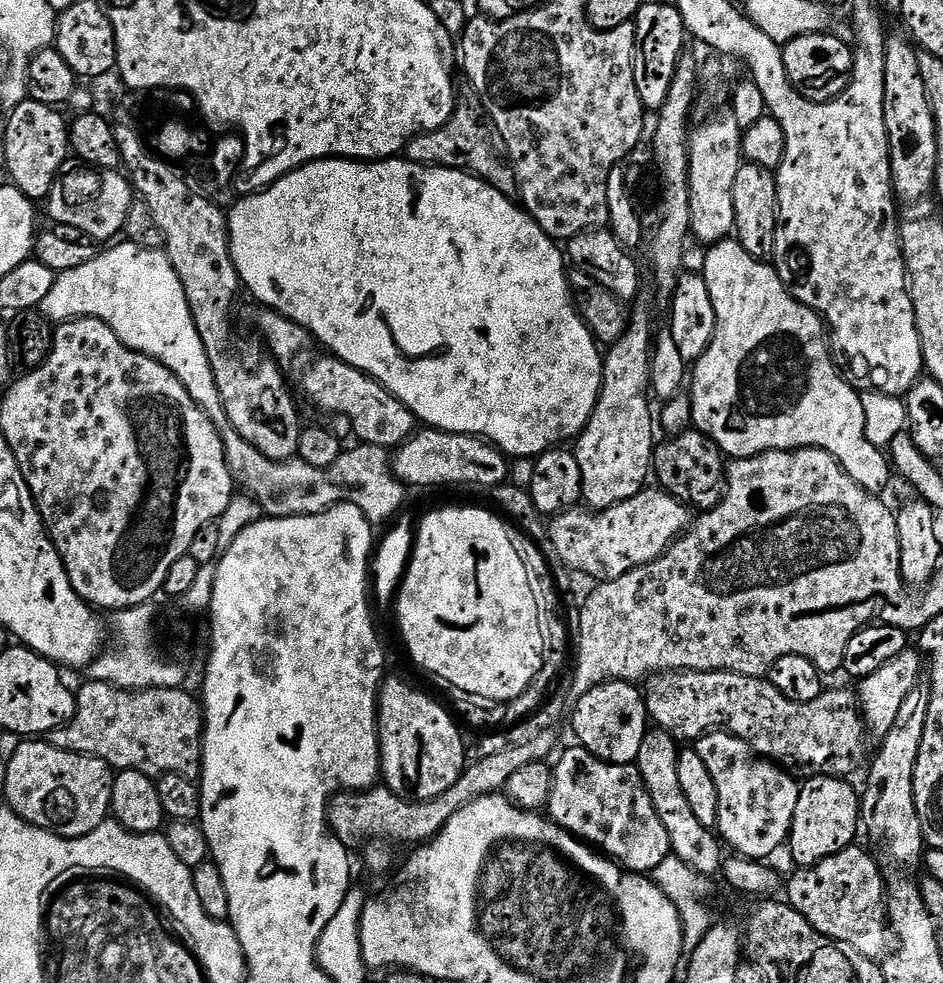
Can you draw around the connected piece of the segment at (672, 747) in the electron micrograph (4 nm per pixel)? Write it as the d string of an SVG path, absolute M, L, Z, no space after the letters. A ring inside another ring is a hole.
M649 730L642 738L642 750L638 750L635 766L642 774L646 790L654 802L654 810L658 810L658 818L662 818L662 826L670 836L672 855L682 858L686 866L709 878L721 871L721 841L711 828L704 828L698 818L694 818L694 810L690 810L690 802L686 802L686 794L682 794L682 784L678 782L678 758L681 749L678 741L669 732Z

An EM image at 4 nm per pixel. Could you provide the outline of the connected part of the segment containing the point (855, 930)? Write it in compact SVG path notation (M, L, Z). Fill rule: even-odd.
M853 846L809 868L797 867L789 880L787 877L786 900L823 936L854 946L858 954L879 961L889 951L890 929L886 919L886 876L883 871L880 873L881 865L873 856L859 846Z

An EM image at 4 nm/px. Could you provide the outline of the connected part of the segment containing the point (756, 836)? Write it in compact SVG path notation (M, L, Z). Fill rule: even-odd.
M717 730L706 732L694 744L698 758L702 758L706 770L710 770L710 778L714 778L714 790L718 790L718 818L715 831L725 845L733 848L736 854L743 854L751 860L763 861L776 847L783 845L788 839L792 823L794 822L794 809L798 806L800 797L800 784L795 775L789 774L785 769L777 766L773 761L757 756L756 749L751 748L742 738L732 736L730 733Z

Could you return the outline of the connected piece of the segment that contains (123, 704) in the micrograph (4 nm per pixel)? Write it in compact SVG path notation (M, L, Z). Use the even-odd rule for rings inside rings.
M89 679L75 689L76 709L62 727L47 733L48 743L67 752L97 756L112 770L138 770L156 778L165 772L192 774L202 751L202 714L198 700L178 688L128 691ZM192 772L192 773L188 773Z

